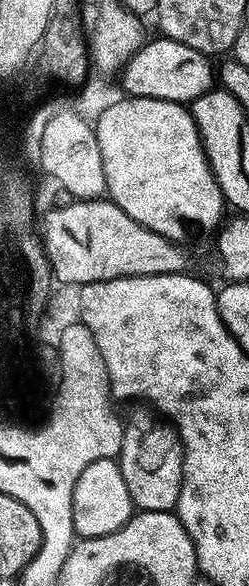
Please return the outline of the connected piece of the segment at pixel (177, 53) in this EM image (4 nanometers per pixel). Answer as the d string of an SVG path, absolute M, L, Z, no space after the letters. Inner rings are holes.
M156 39L148 41L122 72L121 82L126 95L134 99L169 101L172 104L189 106L211 91L208 88L199 90L199 80L195 74L191 74L191 70L199 64L203 68L213 68L210 57L174 40Z

